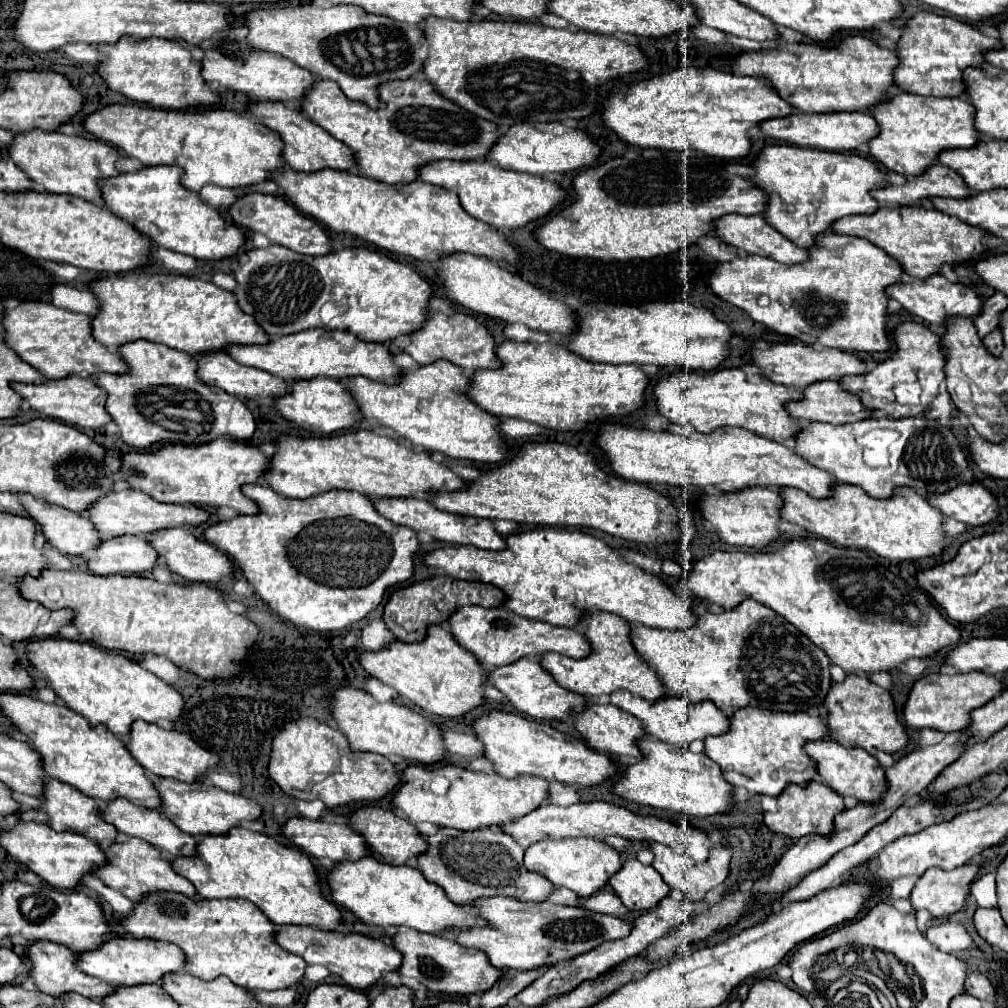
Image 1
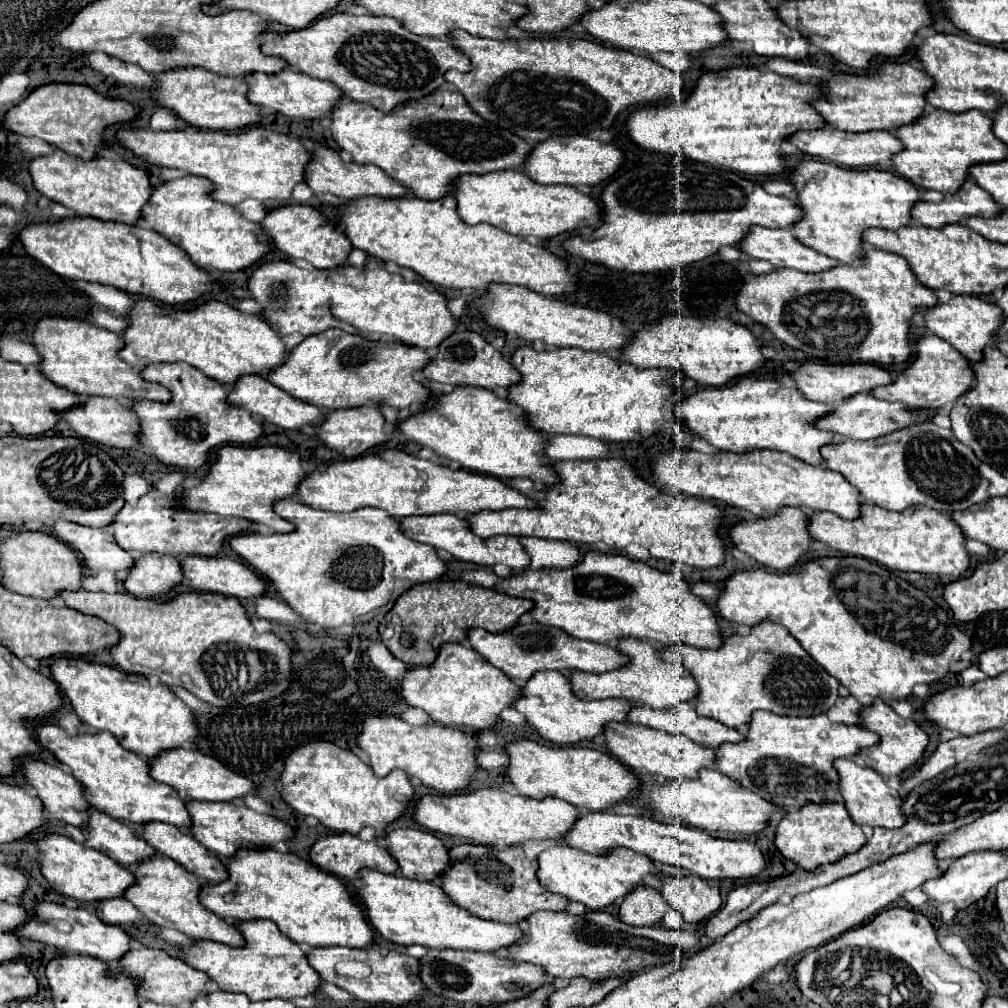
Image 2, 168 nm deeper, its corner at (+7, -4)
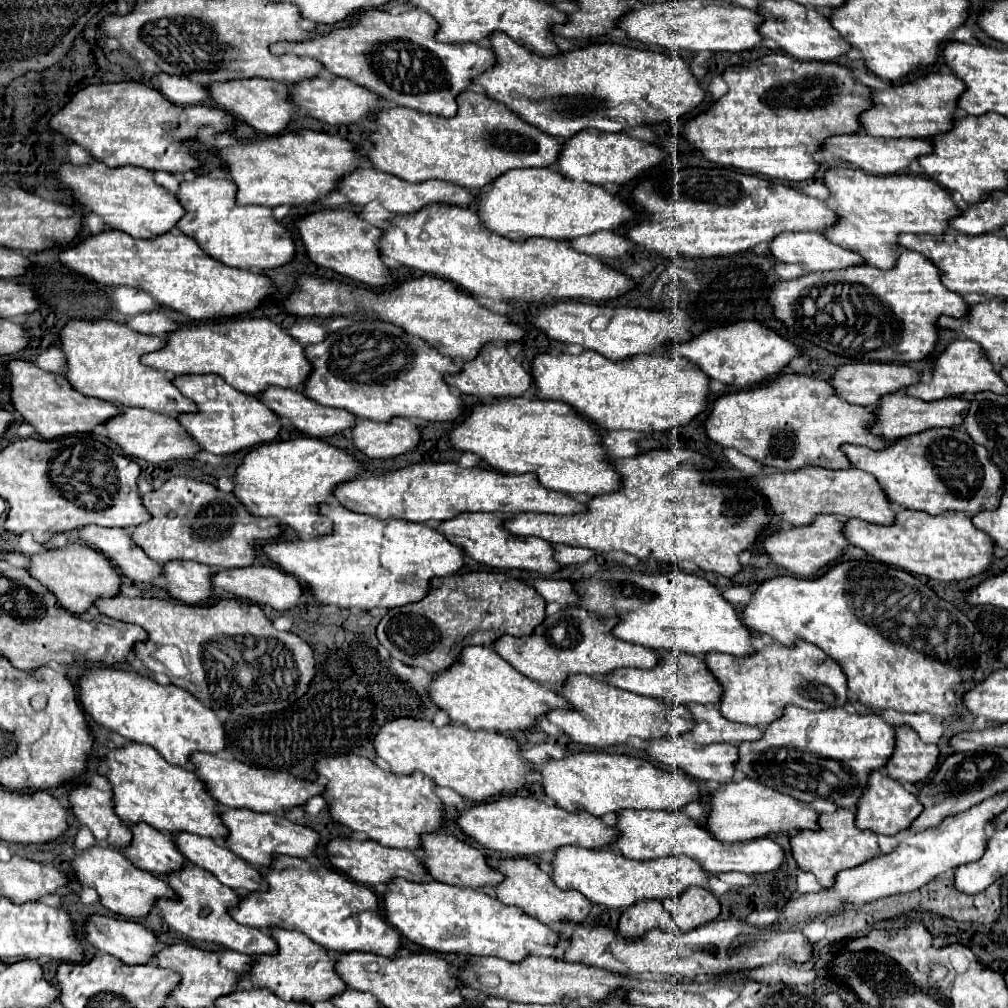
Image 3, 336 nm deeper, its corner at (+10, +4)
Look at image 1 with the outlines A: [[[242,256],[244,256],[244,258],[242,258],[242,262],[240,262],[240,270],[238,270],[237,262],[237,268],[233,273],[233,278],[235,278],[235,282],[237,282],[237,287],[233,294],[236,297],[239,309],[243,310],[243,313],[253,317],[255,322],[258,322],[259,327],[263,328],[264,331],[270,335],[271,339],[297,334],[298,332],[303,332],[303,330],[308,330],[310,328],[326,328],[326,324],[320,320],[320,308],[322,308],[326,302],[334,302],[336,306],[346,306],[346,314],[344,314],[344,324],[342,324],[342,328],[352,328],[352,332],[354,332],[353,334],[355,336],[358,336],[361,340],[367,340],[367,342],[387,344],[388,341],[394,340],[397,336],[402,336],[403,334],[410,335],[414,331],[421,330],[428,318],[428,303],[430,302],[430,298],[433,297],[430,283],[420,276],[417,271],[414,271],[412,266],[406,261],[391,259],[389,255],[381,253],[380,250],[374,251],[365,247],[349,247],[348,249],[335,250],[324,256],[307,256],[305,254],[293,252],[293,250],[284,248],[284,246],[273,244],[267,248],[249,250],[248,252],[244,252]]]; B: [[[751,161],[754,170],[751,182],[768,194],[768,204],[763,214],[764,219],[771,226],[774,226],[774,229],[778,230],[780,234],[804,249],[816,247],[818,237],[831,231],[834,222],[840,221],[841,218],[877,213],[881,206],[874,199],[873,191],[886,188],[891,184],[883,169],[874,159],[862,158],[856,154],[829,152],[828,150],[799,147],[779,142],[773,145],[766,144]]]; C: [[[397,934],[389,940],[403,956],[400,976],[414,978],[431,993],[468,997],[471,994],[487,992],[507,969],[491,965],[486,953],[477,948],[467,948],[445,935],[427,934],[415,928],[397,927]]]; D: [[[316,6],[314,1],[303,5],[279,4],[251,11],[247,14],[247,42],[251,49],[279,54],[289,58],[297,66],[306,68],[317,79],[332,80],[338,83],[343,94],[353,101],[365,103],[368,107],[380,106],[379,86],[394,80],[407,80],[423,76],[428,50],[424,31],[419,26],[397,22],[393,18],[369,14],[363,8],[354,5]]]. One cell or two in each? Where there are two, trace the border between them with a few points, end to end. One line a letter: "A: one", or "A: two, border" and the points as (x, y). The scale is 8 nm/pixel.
A: one
B: one
C: one
D: one

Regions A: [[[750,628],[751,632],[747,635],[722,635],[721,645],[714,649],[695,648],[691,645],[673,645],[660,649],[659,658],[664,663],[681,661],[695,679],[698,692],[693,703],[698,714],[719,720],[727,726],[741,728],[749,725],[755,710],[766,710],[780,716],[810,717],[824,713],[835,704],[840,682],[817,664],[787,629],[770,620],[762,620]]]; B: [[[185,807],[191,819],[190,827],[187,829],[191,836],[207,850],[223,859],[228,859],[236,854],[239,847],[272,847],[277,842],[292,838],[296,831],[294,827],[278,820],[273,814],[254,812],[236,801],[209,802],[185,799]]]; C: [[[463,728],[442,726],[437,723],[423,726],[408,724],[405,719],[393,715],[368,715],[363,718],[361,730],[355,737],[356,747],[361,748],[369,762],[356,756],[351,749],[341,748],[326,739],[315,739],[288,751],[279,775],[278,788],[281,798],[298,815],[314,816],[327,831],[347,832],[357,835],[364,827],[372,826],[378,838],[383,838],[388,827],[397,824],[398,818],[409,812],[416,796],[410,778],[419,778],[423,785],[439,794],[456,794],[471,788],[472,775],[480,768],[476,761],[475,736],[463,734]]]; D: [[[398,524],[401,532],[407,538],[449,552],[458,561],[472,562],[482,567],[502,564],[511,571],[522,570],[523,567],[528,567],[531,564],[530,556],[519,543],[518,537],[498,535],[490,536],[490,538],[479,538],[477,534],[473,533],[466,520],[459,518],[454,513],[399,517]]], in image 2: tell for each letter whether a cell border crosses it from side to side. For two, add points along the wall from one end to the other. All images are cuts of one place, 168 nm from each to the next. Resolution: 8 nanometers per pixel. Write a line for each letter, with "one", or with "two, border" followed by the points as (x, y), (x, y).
A: one
B: one
C: two, border (368, 763), (367, 765), (380, 776), (397, 768), (402, 769), (410, 777)
D: one

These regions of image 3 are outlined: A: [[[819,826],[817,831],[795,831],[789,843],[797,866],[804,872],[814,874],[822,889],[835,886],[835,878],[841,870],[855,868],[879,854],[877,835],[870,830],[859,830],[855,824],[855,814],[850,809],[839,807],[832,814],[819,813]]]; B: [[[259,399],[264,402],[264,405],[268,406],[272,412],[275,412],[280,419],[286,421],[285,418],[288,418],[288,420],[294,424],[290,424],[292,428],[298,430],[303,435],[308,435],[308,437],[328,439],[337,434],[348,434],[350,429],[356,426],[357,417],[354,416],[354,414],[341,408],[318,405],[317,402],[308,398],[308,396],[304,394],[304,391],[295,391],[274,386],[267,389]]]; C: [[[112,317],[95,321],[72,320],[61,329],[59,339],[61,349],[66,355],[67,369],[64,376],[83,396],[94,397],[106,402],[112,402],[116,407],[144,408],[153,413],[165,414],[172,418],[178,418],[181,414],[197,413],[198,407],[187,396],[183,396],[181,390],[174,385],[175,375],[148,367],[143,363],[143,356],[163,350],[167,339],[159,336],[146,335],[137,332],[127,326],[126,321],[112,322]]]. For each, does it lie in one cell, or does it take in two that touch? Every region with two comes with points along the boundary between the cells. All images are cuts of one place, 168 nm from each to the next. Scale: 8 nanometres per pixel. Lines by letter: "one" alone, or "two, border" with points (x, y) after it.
A: one
B: one
C: one

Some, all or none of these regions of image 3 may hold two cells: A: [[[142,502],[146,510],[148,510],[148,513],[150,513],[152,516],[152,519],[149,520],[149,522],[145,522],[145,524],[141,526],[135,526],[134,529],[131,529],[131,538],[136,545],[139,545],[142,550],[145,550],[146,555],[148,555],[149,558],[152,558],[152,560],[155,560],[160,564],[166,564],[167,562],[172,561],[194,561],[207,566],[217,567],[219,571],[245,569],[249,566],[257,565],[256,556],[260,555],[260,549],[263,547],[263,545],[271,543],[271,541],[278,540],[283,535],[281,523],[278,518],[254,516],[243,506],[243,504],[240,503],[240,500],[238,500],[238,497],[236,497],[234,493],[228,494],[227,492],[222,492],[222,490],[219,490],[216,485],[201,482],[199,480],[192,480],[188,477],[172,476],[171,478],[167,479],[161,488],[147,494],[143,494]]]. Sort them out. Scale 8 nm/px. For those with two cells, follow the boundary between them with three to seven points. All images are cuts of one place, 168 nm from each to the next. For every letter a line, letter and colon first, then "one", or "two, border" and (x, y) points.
A: one

